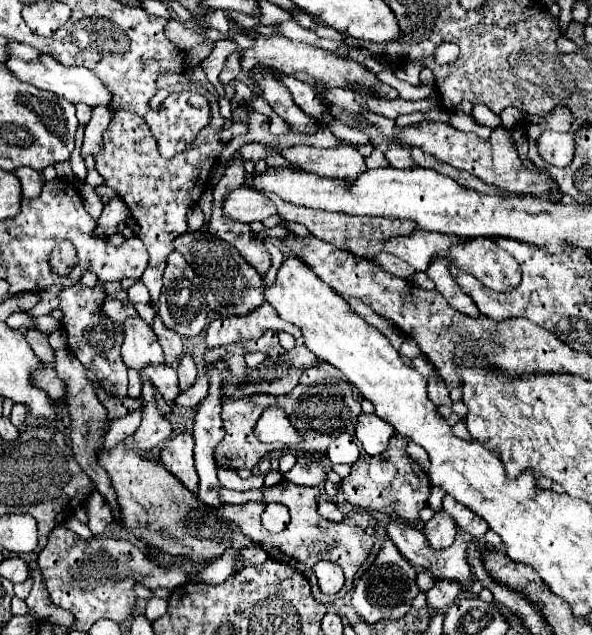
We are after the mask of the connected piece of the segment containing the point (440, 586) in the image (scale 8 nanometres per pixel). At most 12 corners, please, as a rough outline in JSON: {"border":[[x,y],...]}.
{"border":[[437,579],[427,591],[433,611],[447,609],[461,587],[453,579]]}

